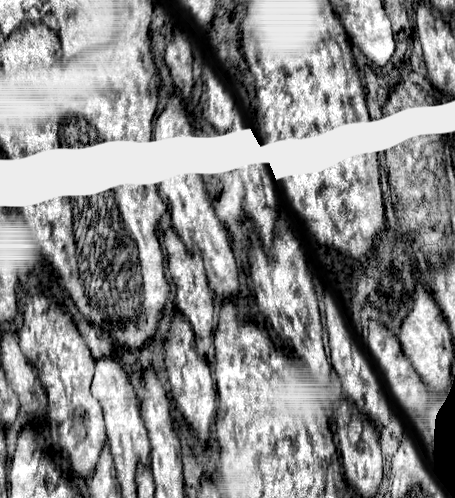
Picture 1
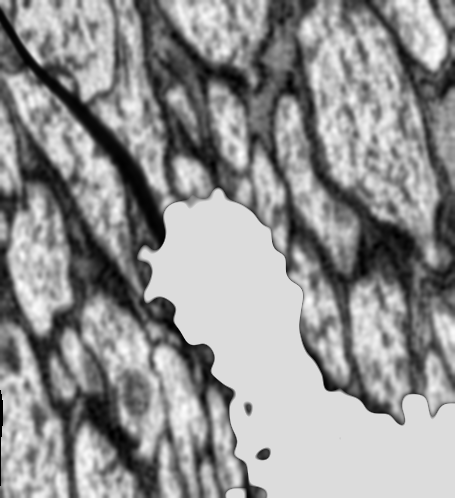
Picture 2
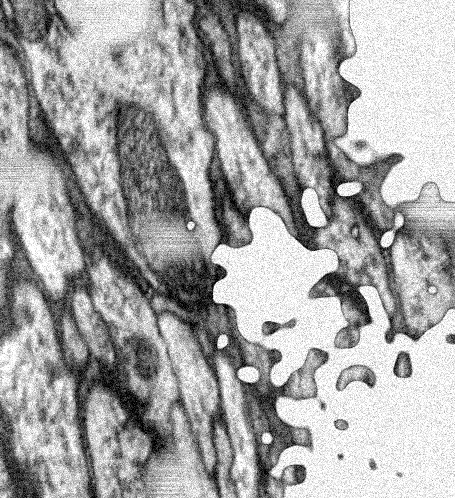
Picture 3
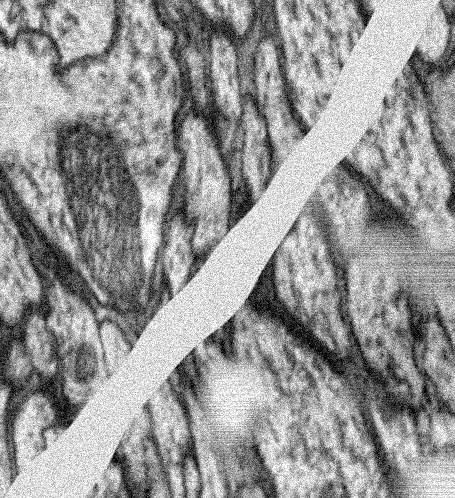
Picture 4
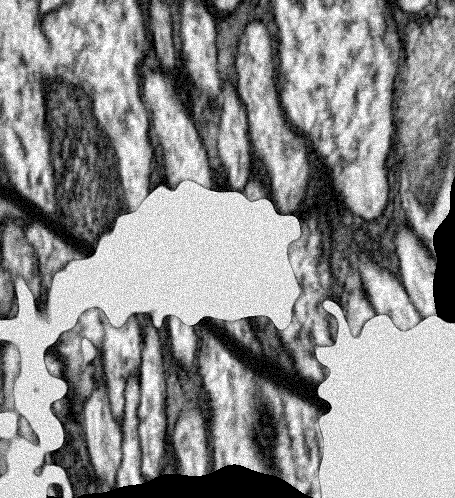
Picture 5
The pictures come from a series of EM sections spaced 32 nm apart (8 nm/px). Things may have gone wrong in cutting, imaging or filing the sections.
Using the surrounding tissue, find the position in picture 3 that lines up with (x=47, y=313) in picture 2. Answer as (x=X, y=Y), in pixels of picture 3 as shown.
(x=60, y=273)

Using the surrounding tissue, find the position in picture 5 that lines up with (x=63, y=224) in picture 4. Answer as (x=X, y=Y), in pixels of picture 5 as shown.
(x=42, y=182)

